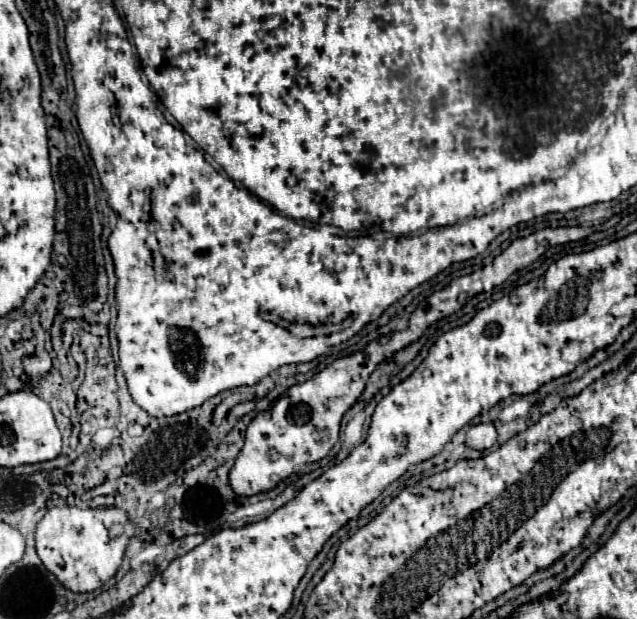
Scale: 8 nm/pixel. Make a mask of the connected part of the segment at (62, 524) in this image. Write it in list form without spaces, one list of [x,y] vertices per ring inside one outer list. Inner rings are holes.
[[[51,508],[37,524],[37,554],[45,568],[71,592],[93,592],[107,582],[121,566],[125,546],[135,526],[119,508]]]

